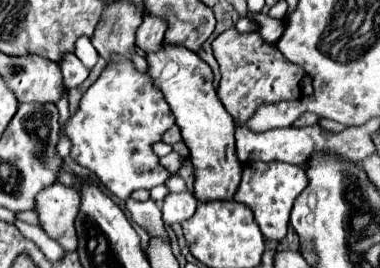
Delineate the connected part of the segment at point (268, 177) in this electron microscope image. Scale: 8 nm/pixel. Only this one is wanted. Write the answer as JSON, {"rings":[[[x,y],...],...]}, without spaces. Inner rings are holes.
{"rings":[[[251,161],[243,167],[243,177],[241,177],[241,183],[239,183],[233,199],[247,205],[253,211],[255,221],[267,239],[281,241],[287,235],[289,213],[291,213],[293,201],[307,185],[309,185],[309,177],[303,167],[287,165],[281,161],[269,161],[269,163]]]}

